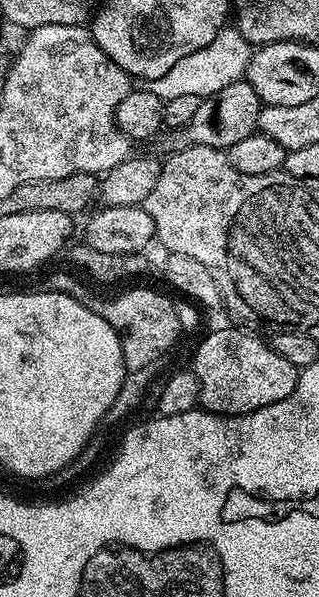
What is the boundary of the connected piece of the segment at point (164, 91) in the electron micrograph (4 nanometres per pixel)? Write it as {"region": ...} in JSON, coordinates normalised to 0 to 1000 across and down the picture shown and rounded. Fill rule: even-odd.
{"region":[[[740,45],[693,49],[652,72],[652,79],[627,79],[627,85],[602,85],[602,92],[577,92],[527,126],[502,126],[502,132],[476,132],[455,137],[451,147],[476,152],[505,169],[536,169],[564,159],[614,159],[618,162],[661,162],[677,152],[702,152],[715,139],[740,139],[762,134],[771,126],[771,114],[784,104],[790,79],[752,59]]]}

